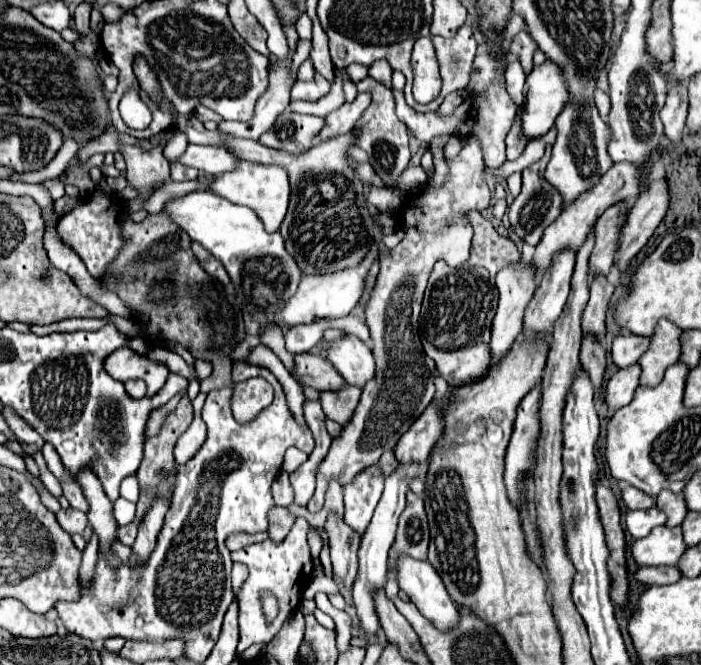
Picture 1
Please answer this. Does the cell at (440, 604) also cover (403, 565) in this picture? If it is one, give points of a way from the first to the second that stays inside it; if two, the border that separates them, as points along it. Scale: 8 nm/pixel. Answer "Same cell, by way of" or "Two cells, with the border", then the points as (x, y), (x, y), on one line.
Same cell, by way of (424, 596)

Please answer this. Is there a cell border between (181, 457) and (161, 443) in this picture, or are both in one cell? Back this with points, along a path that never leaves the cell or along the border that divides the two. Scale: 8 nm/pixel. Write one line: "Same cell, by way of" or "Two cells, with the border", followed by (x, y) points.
Two cells, with the border (177, 465), (173, 449), (178, 438), (192, 423), (193, 406), (191, 401)

